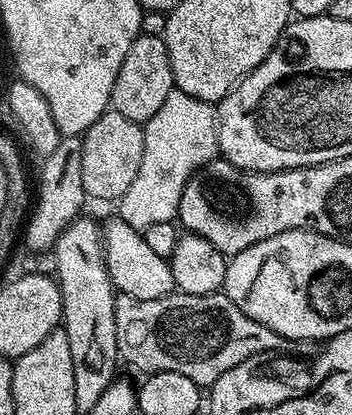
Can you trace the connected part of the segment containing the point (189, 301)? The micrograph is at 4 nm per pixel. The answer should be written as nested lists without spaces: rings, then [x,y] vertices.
[[[177,291],[167,297],[159,297],[155,301],[139,301],[130,295],[118,294],[114,305],[115,311],[115,329],[118,335],[118,353],[122,360],[130,363],[135,370],[141,371],[145,375],[154,375],[155,373],[183,373],[183,377],[191,377],[191,381],[195,381],[197,386],[202,389],[212,388],[215,381],[219,381],[219,377],[223,377],[223,373],[227,373],[227,369],[235,369],[235,365],[243,365],[243,361],[247,361],[256,355],[266,353],[277,353],[281,346],[286,346],[286,339],[279,333],[275,333],[275,329],[267,329],[267,325],[259,325],[259,321],[255,321],[251,317],[247,317],[247,313],[243,313],[243,309],[239,309],[239,305],[235,305],[235,301],[231,301],[223,293],[214,293],[211,295],[188,295],[182,291]]]

